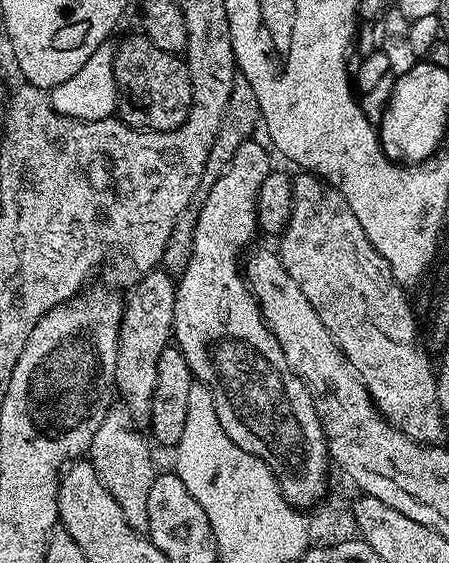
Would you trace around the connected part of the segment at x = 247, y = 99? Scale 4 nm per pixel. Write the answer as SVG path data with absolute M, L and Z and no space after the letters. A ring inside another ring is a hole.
M237 72L234 83L230 87L230 99L226 99L226 111L222 111L222 123L218 127L218 135L214 139L214 147L210 147L210 155L206 159L206 167L202 171L202 179L194 191L192 201L186 207L186 211L182 211L182 215L178 215L178 223L174 223L174 231L170 231L170 239L166 243L163 259L163 264L169 270L183 270L184 264L187 263L188 257L192 254L194 227L198 223L198 215L202 211L202 203L206 199L210 187L214 187L216 180L224 173L224 168L228 166L228 161L234 159L234 151L238 151L238 147L242 147L242 143L249 141L255 134L252 132L255 131L256 125L258 129L261 121L258 95L254 95L254 87L250 87L250 82L246 79L246 75Z

